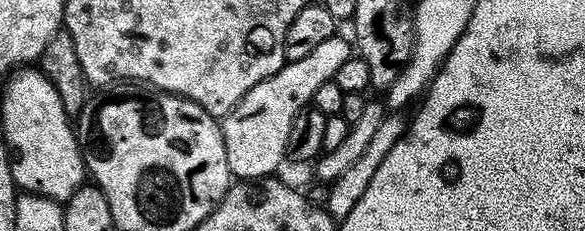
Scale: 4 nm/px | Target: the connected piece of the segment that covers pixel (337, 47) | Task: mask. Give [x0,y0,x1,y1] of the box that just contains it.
[220,34,352,180]

